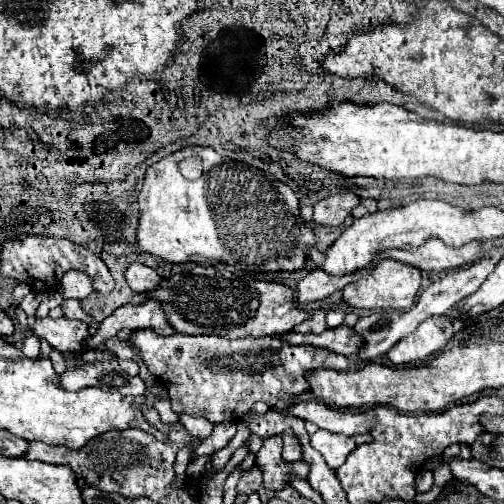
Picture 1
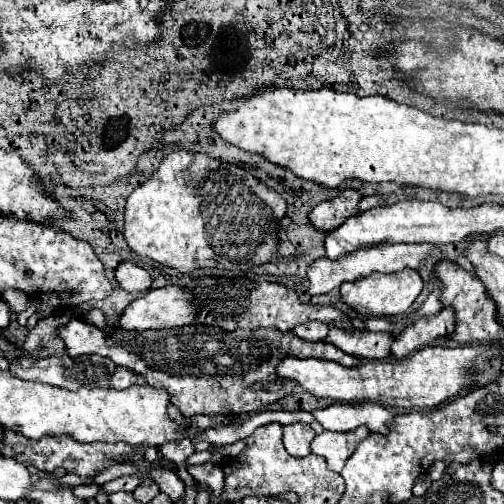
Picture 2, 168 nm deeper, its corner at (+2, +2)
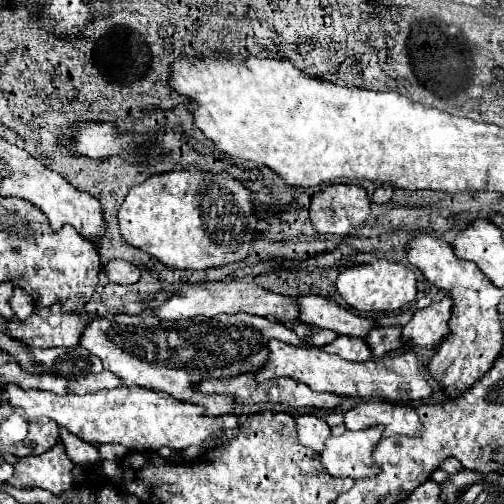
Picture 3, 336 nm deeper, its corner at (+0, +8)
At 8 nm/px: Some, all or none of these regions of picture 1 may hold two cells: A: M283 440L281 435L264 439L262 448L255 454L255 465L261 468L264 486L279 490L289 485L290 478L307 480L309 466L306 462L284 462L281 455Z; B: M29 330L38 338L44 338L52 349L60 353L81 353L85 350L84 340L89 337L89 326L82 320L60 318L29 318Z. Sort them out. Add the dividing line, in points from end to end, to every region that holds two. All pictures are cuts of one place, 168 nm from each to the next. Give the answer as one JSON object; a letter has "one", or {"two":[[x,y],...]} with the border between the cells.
{"A":"one","B":"one"}

